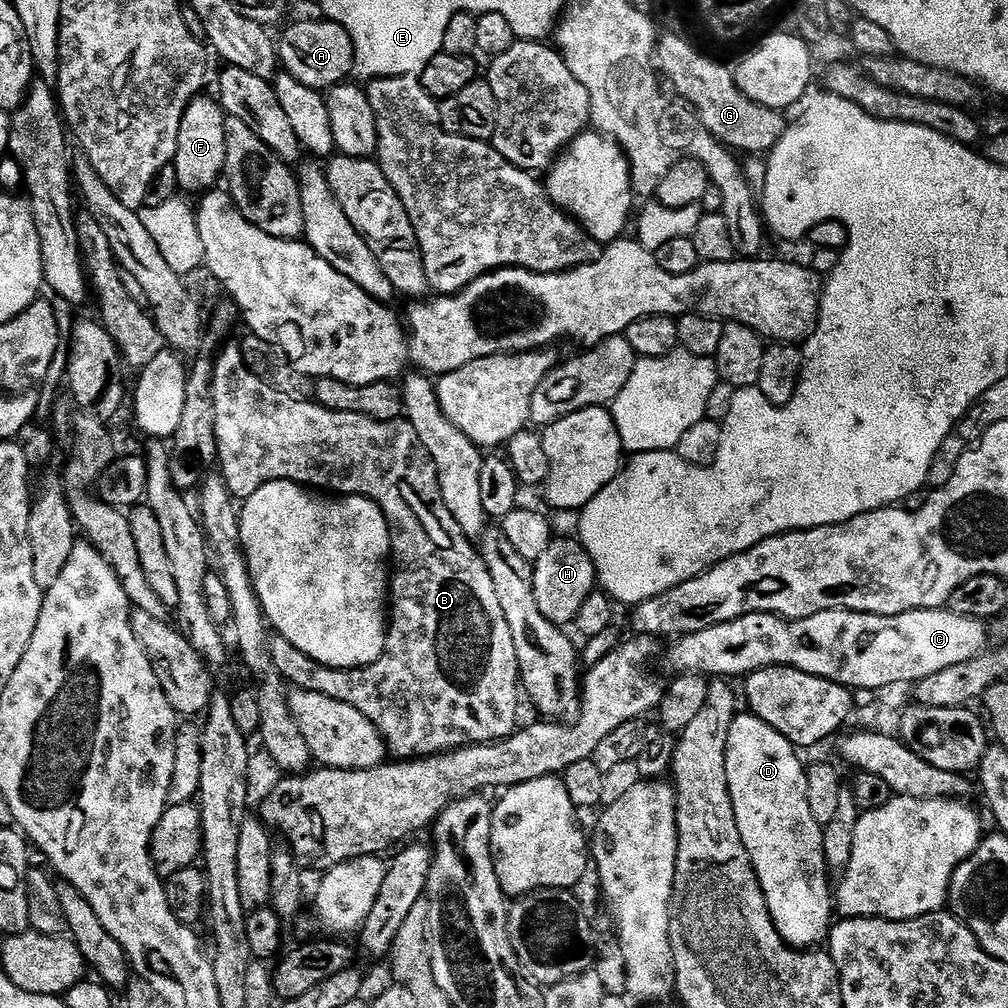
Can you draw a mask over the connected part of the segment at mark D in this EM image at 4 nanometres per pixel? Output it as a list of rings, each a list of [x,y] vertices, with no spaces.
[[[737,714],[734,722],[730,726],[730,738],[726,746],[726,782],[730,790],[730,798],[734,806],[734,818],[738,822],[738,834],[742,834],[742,842],[746,846],[746,854],[750,854],[752,865],[756,871],[758,882],[762,886],[762,894],[766,898],[766,906],[770,910],[770,918],[774,922],[774,926],[778,930],[778,934],[789,946],[797,950],[812,950],[829,939],[834,923],[834,888],[828,885],[830,873],[828,863],[824,857],[822,850],[822,838],[824,837],[824,829],[814,818],[813,812],[810,811],[810,802],[806,794],[806,764],[800,761],[801,753],[795,744],[791,744],[782,734],[778,734],[778,730],[774,730],[770,726],[766,726],[766,722],[762,722],[762,718],[751,714]]]

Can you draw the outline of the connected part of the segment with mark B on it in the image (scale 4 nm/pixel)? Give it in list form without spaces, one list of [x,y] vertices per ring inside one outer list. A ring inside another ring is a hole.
[[[234,342],[228,344],[220,352],[220,361],[215,361],[212,370],[212,401],[214,402],[214,434],[216,435],[216,450],[218,460],[224,469],[222,475],[229,488],[251,490],[261,488],[270,482],[291,480],[293,484],[307,486],[312,490],[327,490],[341,496],[365,496],[373,500],[382,510],[392,535],[392,555],[390,557],[390,623],[388,626],[388,642],[384,645],[384,655],[379,656],[373,664],[365,668],[328,668],[314,658],[302,654],[298,646],[286,642],[286,638],[273,635],[268,641],[270,656],[280,675],[293,689],[316,689],[330,698],[341,700],[360,710],[362,714],[380,731],[381,738],[387,744],[387,751],[397,761],[405,762],[425,756],[439,756],[442,752],[452,752],[455,748],[467,748],[470,744],[490,744],[505,740],[517,731],[516,711],[522,700],[522,685],[520,682],[520,667],[518,654],[514,650],[514,634],[510,634],[510,622],[506,622],[506,614],[502,614],[502,606],[498,602],[498,593],[494,591],[494,578],[490,578],[490,570],[486,570],[486,562],[478,551],[477,545],[463,532],[462,526],[454,520],[454,515],[447,509],[442,498],[442,490],[438,482],[438,474],[426,446],[418,438],[414,426],[407,419],[401,418],[390,422],[378,422],[374,418],[366,418],[362,414],[342,414],[334,410],[326,410],[321,404],[309,400],[298,400],[295,395],[288,395],[279,387],[271,388],[267,379],[258,377],[249,368],[243,358],[241,345]]]

